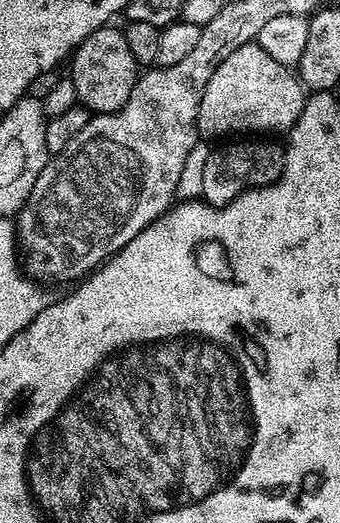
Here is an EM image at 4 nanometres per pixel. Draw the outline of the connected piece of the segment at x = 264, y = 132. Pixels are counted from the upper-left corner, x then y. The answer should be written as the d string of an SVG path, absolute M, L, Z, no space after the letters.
M258 41L246 42L241 48L237 48L237 52L233 52L229 56L225 56L225 60L221 60L221 64L213 72L213 76L209 76L209 84L205 84L205 92L201 96L201 104L197 112L197 120L195 121L198 133L203 134L207 138L221 138L226 139L226 134L235 134L231 136L275 136L278 130L287 130L292 125L293 127L298 123L301 112L303 111L303 104L305 101L305 87L298 77L288 67L277 64L277 60L273 60L267 52L265 52L258 44Z

